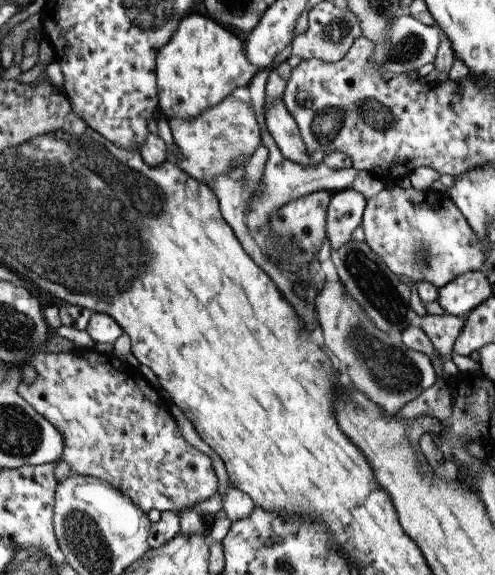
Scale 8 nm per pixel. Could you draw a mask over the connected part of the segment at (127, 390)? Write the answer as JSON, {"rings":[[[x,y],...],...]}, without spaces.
{"rings":[[[82,350],[46,353],[40,351],[29,358],[34,366],[37,377],[33,383],[22,381],[17,389],[23,400],[30,404],[36,412],[42,414],[46,420],[58,430],[64,430],[64,458],[74,473],[98,477],[102,481],[112,483],[122,493],[127,494],[140,507],[140,510],[178,512],[182,508],[194,507],[196,502],[200,503],[216,493],[218,488],[218,476],[212,468],[210,458],[206,453],[190,446],[176,422],[162,402],[160,394],[152,390],[144,378],[132,370],[131,364],[126,360],[114,358],[112,352],[104,353],[98,366],[88,362],[82,356]]]}

